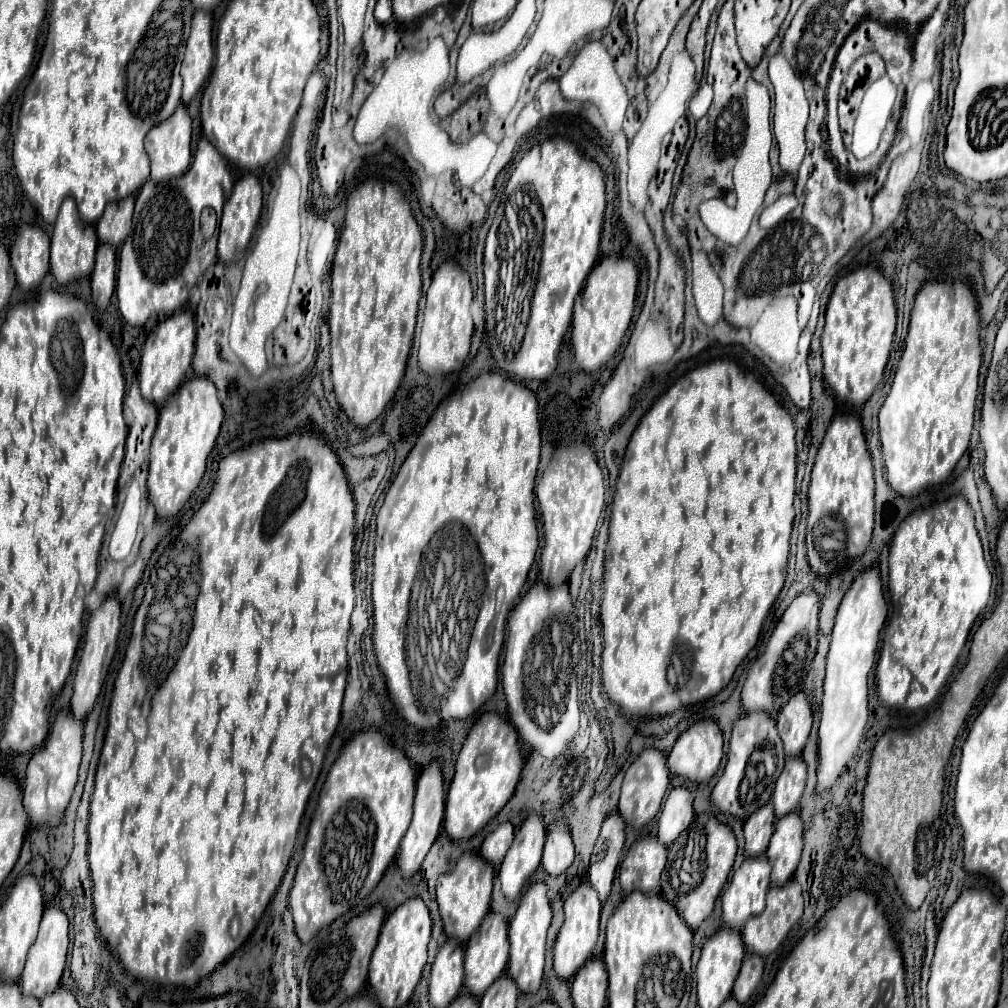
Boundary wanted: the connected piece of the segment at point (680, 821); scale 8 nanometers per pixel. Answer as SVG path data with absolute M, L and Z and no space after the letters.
M683 786L671 790L657 824L659 842L663 842L663 846L671 846L675 838L691 824L691 820L693 820L693 804L689 790Z

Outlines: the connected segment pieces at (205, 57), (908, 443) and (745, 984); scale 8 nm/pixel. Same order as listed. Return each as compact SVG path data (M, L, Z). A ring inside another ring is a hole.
M195 12L191 34L187 40L187 52L181 66L183 78L183 102L189 104L193 96L201 90L211 74L213 66L213 18L209 12Z
M963 280L925 282L915 298L905 350L891 384L891 392L879 410L879 434L887 480L901 496L917 496L927 486L945 482L969 446L977 398L977 378L981 368L979 320L981 318L973 290Z
M747 956L743 960L743 970L739 972L739 978L735 980L735 986L733 986L733 998L737 1002L743 1004L749 1000L749 996L753 994L753 990L757 988L763 976L763 966L765 966L765 960L759 956Z

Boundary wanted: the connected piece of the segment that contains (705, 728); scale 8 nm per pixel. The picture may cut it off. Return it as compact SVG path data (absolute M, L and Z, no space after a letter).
M713 720L689 726L675 742L667 766L673 776L693 782L709 782L723 758L723 734Z

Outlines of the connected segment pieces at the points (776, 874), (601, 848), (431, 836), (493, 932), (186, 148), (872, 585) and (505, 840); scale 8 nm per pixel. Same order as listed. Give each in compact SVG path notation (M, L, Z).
M791 812L777 820L775 834L767 848L767 858L771 862L771 884L783 886L793 878L803 850L803 820L797 812Z
M609 814L601 826L601 834L593 848L589 866L589 884L597 890L601 902L605 902L611 892L615 870L621 860L623 842L625 842L625 822L623 818L619 818L619 814Z
M431 762L423 768L419 780L417 780L417 796L415 796L415 814L413 814L413 822L407 830L407 834L401 840L401 850L399 850L399 858L397 858L397 866L401 870L401 874L405 878L411 878L423 864L429 848L433 846L441 822L443 822L443 810L445 810L445 786L443 786L443 776L441 776L441 768L439 762Z
M489 912L487 918L483 920L483 924L479 926L479 930L471 936L467 950L465 950L465 988L471 996L481 998L487 990L487 986L491 986L491 982L495 982L495 978L499 978L499 974L505 972L509 960L509 940L507 940L507 922L501 914Z
M179 104L175 114L153 126L145 138L151 158L151 180L165 182L183 176L191 166L191 118L187 106Z
M869 568L855 578L847 590L831 636L827 654L827 672L823 682L821 724L819 724L819 766L817 766L817 792L831 790L853 762L865 734L867 710L867 676L875 662L879 632L887 618L887 604L881 590L879 570Z
M503 822L497 830L493 830L485 838L485 842L481 846L481 856L487 862L491 862L493 866L499 866L501 860L503 860L503 856L507 854L509 846L511 846L511 842L513 842L513 832L515 832L513 824L511 822Z

